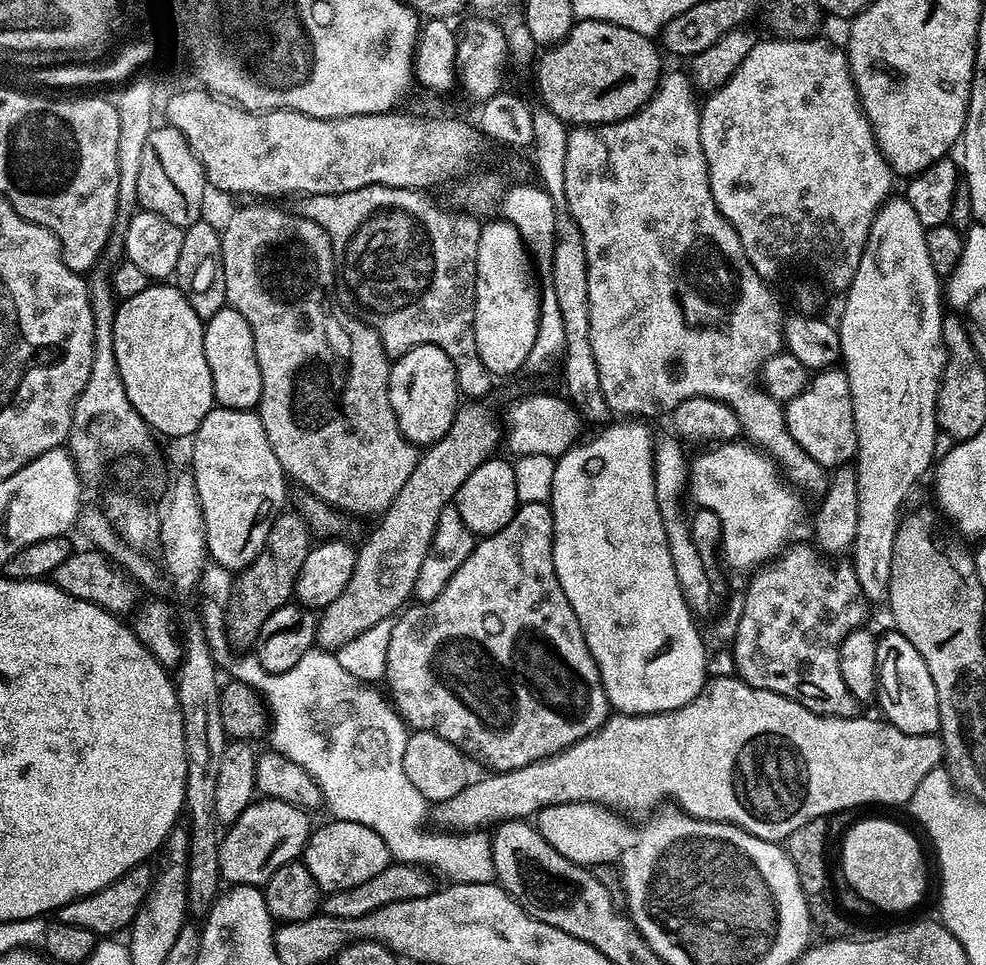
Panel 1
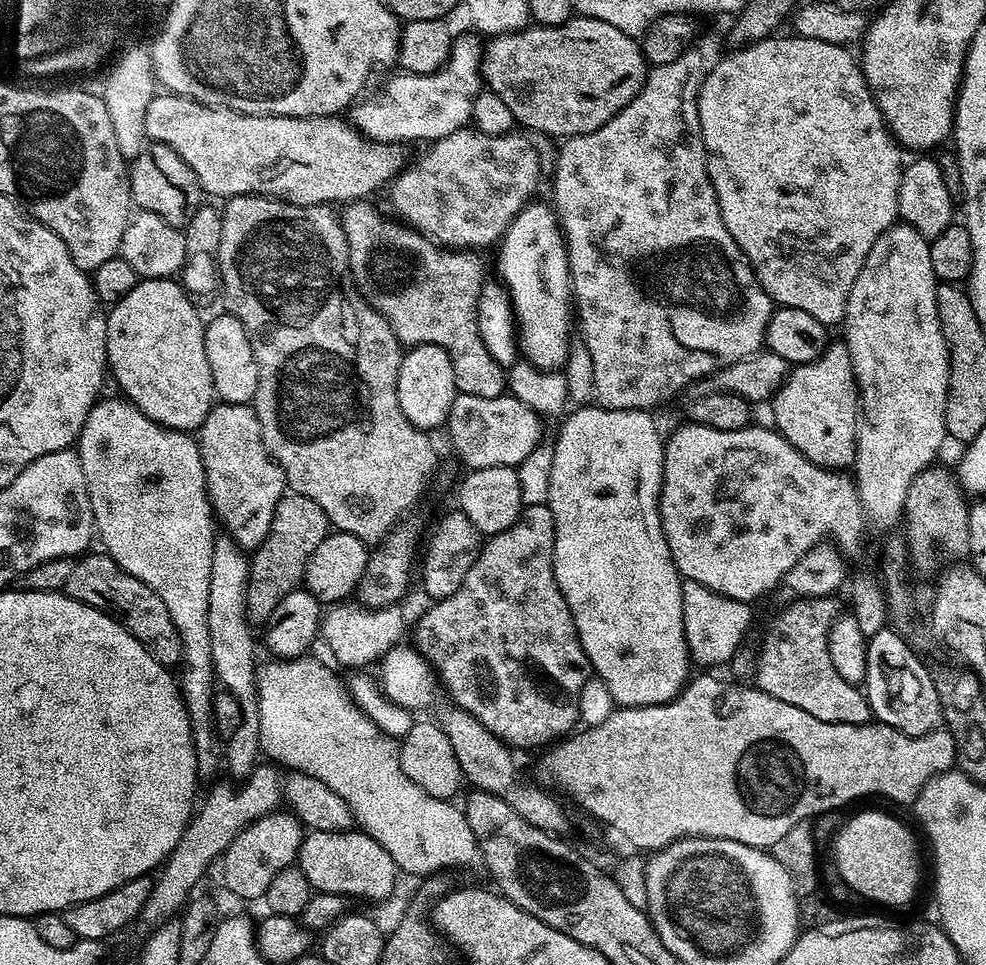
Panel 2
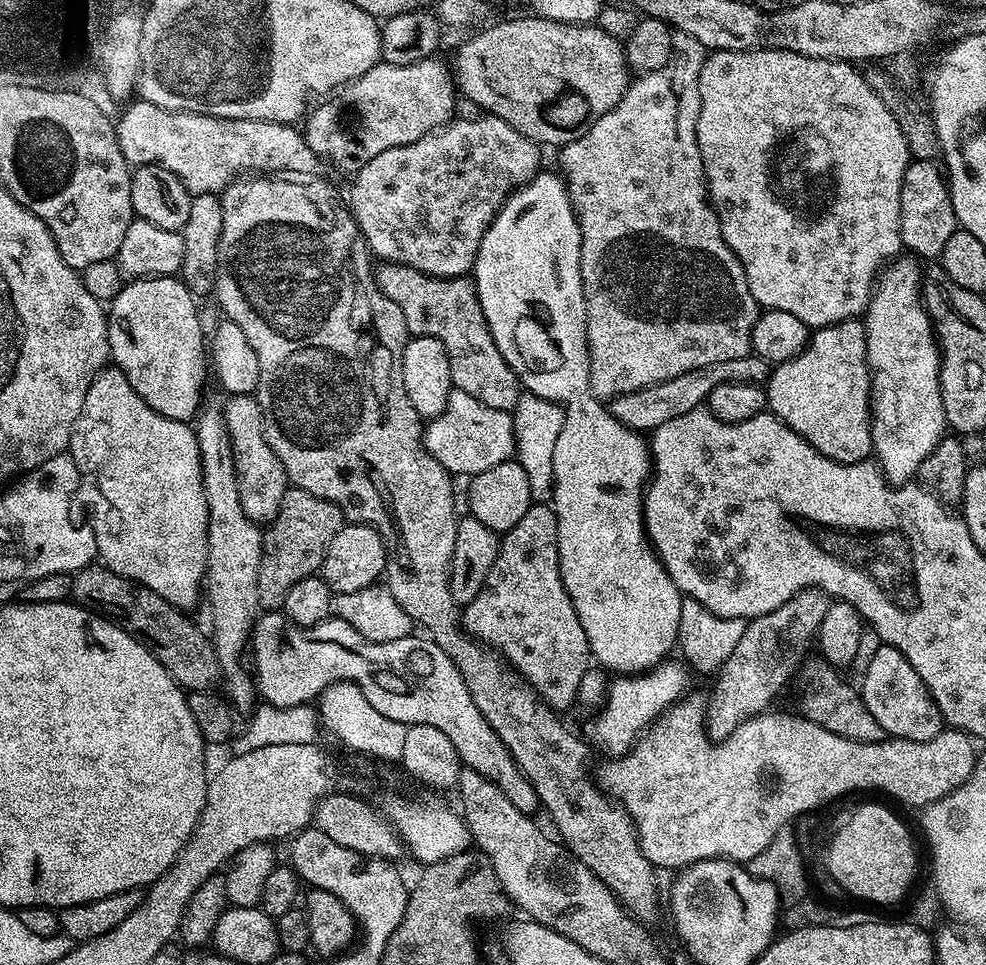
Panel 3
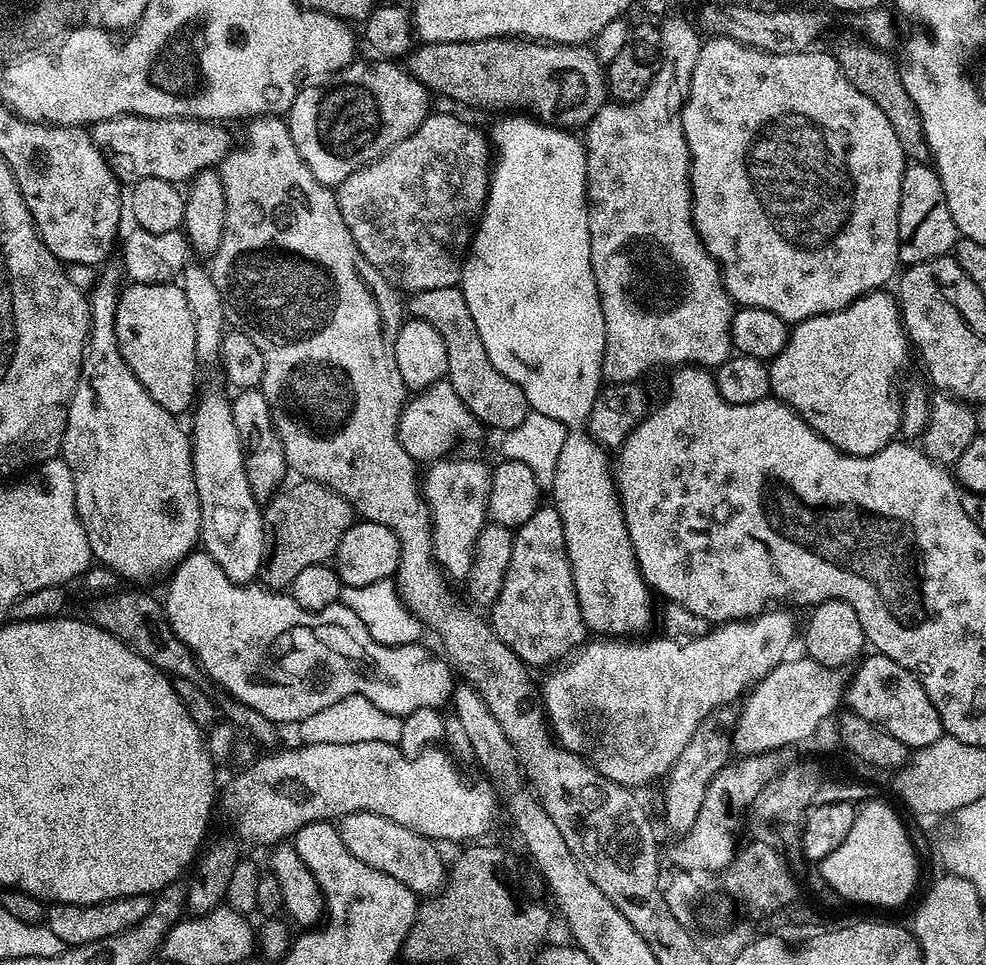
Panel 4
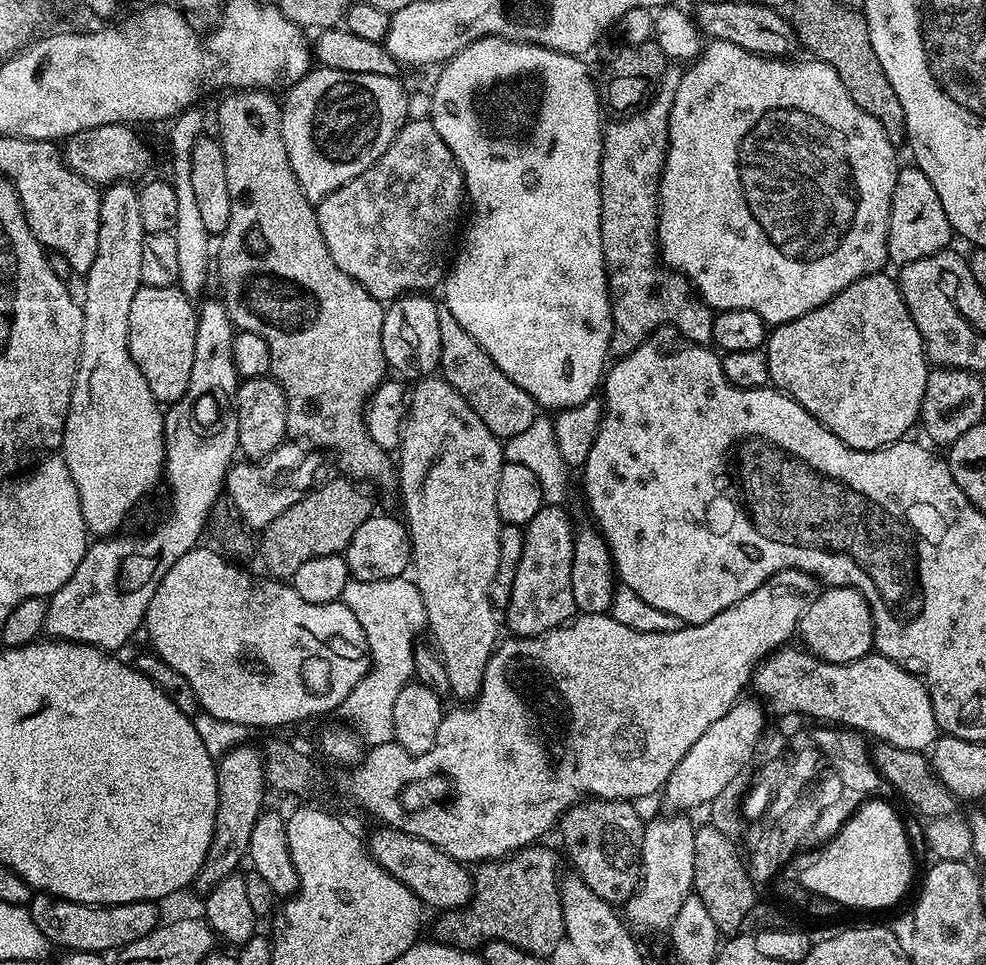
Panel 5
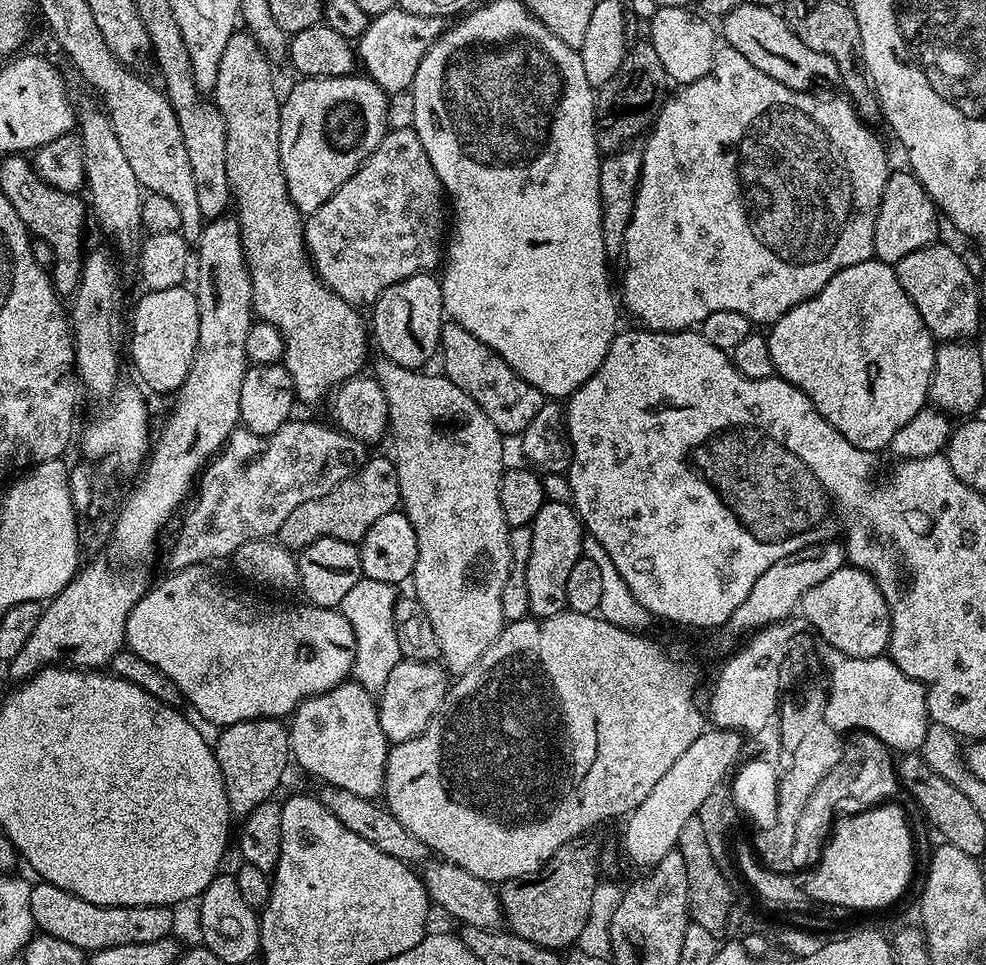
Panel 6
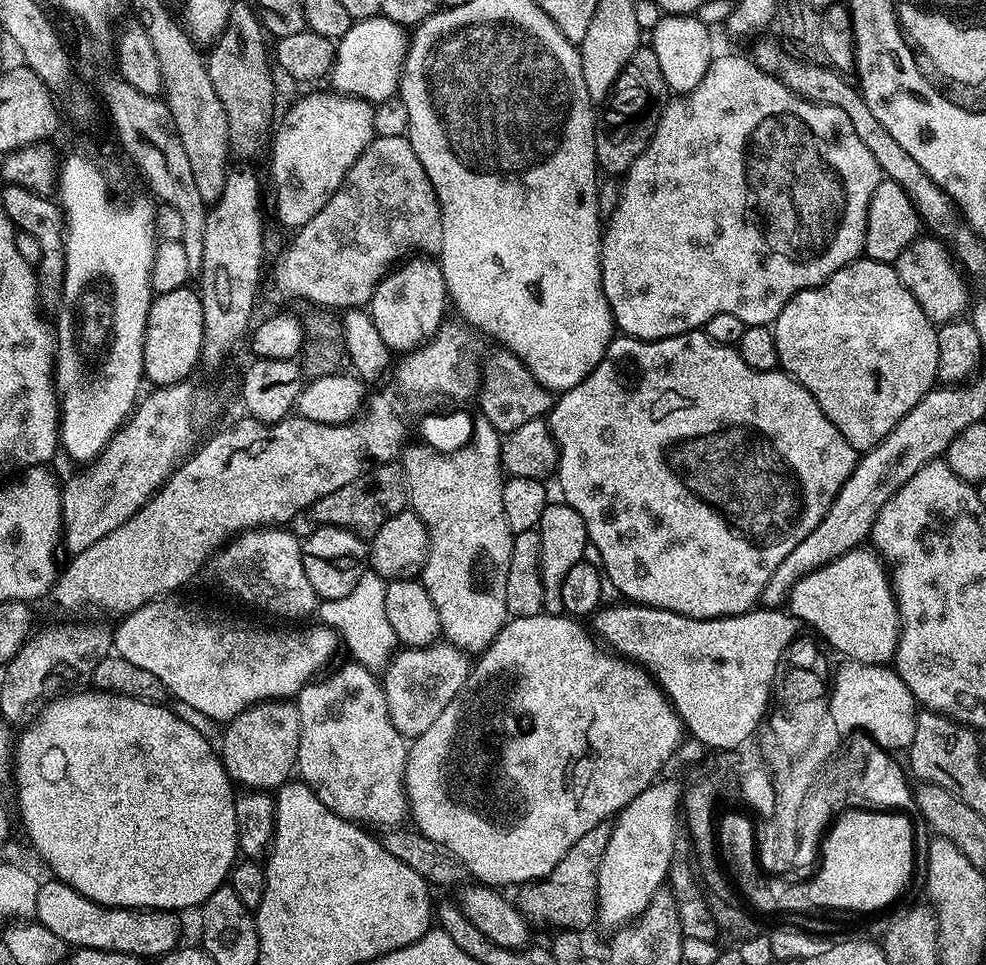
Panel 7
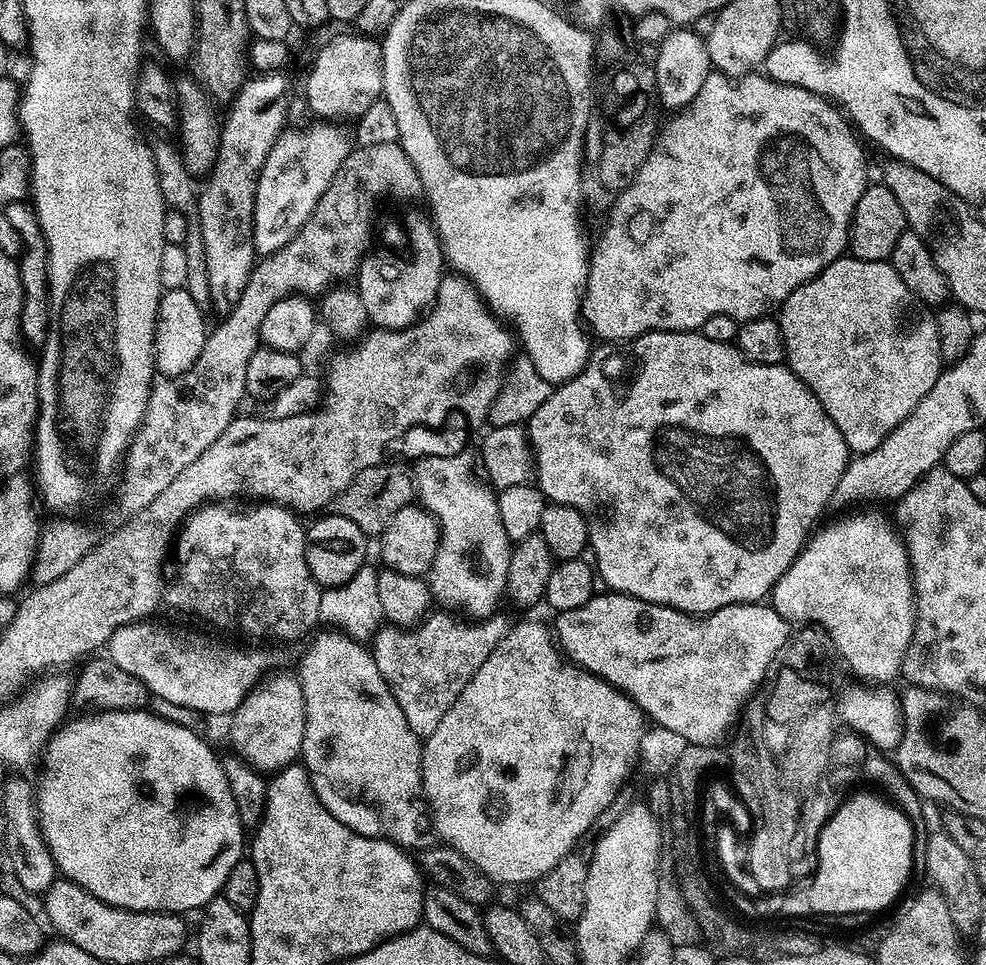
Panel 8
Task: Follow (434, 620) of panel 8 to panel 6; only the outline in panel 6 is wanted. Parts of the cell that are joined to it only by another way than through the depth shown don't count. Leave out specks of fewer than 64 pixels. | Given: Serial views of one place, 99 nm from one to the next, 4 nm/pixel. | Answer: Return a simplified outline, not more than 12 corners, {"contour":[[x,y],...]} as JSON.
{"contour":[[402,658],[378,693],[382,734],[418,738],[443,709],[449,673]]}

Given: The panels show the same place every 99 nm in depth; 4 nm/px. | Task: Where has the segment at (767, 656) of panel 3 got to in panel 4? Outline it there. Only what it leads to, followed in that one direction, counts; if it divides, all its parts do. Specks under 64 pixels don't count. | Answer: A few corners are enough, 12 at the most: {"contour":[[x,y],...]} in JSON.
{"contour":[[711,712],[678,754],[664,824],[692,829],[734,750],[733,713]]}

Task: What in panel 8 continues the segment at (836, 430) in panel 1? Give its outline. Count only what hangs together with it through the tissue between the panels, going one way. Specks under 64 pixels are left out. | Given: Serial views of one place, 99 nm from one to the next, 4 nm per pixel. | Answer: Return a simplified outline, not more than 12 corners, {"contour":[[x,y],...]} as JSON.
{"contour":[[888,260],[780,305],[787,367],[849,453],[930,394],[933,309]]}

